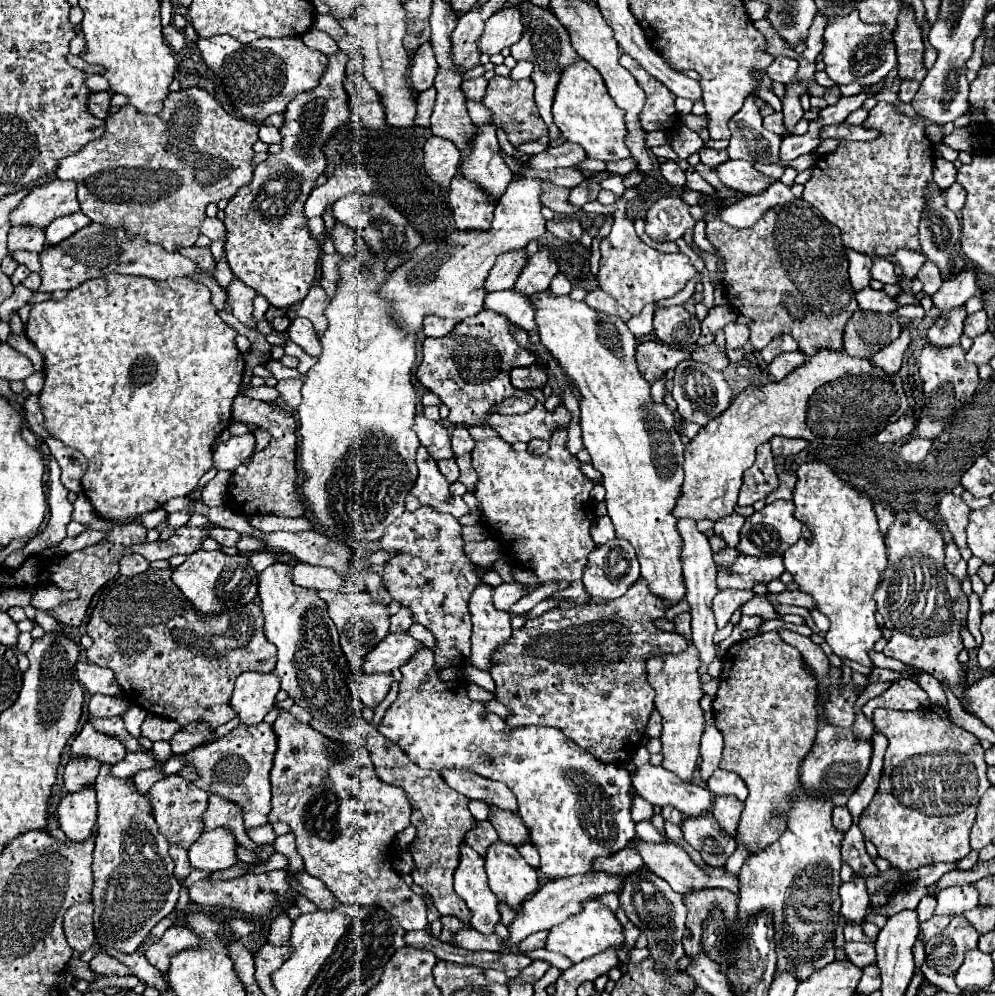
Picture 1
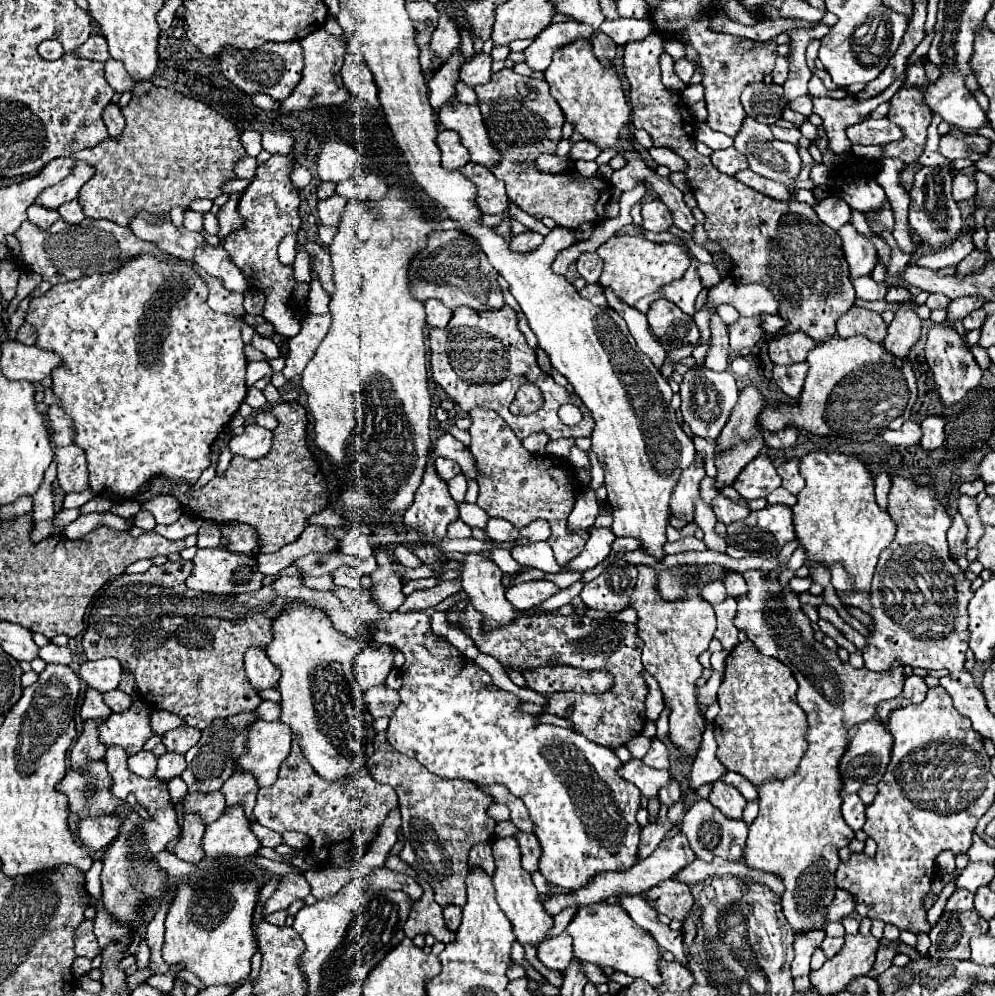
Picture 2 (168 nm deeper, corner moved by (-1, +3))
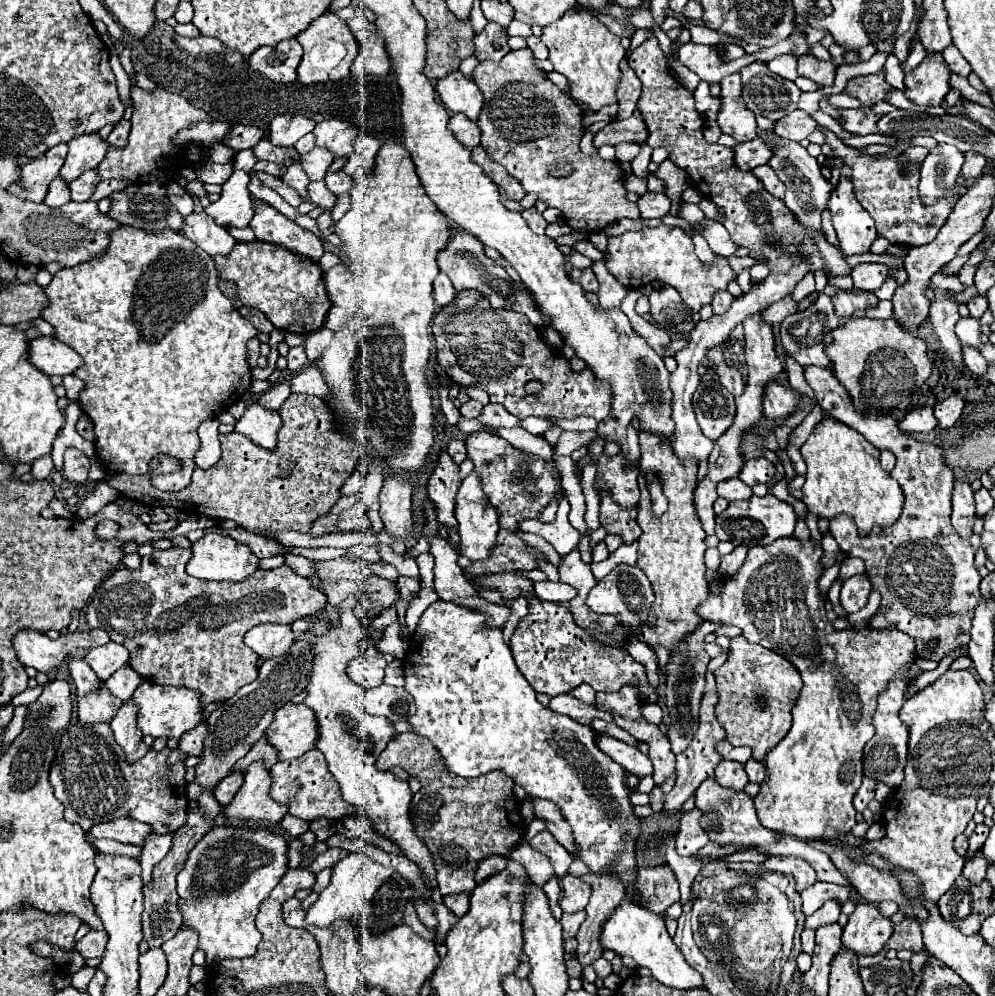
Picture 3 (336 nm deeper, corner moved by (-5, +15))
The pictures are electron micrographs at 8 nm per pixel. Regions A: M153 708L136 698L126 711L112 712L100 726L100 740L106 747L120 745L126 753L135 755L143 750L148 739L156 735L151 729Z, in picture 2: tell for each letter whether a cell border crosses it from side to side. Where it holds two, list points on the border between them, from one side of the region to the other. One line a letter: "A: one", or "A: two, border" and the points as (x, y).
A: one

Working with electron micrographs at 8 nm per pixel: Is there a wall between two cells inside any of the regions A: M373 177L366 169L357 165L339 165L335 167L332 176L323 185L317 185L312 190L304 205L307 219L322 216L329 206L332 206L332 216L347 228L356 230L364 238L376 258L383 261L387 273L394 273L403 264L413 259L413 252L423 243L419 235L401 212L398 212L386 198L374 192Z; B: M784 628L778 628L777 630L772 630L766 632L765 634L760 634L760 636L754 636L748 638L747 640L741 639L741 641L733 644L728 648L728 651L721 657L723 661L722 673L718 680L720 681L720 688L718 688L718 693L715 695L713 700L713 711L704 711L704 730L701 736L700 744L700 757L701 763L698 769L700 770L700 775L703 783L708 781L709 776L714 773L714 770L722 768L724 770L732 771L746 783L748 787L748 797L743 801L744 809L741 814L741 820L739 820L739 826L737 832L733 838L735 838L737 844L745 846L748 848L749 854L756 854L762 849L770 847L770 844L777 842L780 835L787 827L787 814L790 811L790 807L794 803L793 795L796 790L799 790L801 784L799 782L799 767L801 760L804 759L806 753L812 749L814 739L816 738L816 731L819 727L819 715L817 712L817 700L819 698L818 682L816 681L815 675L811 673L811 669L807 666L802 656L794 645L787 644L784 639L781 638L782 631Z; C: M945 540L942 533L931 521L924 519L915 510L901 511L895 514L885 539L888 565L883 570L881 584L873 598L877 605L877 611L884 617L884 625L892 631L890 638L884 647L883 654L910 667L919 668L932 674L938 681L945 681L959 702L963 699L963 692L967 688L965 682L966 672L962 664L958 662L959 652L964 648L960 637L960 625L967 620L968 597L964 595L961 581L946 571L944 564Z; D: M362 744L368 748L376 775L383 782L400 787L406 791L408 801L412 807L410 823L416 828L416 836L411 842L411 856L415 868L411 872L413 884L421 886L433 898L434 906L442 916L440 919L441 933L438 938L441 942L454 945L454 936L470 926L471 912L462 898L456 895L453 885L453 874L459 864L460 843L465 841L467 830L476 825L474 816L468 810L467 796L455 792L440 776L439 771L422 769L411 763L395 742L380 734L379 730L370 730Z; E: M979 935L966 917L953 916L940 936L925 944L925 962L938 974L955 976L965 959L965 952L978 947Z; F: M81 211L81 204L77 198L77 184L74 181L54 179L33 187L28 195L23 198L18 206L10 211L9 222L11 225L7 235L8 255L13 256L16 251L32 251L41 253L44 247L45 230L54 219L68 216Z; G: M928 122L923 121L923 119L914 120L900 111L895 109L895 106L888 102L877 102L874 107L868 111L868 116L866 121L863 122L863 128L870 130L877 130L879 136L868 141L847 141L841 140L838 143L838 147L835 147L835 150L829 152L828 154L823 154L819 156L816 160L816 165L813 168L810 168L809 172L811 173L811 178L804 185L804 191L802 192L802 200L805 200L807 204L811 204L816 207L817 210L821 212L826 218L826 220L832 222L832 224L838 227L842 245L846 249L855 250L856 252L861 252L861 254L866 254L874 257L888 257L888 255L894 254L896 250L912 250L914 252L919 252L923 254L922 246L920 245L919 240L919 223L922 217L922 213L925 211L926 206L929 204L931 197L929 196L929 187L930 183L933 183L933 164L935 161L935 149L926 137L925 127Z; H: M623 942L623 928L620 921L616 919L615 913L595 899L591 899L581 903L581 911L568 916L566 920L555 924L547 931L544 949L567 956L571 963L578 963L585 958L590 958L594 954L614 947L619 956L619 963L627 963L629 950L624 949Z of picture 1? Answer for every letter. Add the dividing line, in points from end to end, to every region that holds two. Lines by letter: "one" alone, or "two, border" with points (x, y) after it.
A: two, border (373, 192), (362, 194), (356, 190), (352, 191), (338, 199), (332, 206)
B: two, border (713, 711), (714, 723), (722, 734), (719, 766)
C: one
D: two, border (442, 916), (453, 915), (465, 926)
E: one
F: two, border (11, 227), (33, 226), (44, 231)
G: one
H: one

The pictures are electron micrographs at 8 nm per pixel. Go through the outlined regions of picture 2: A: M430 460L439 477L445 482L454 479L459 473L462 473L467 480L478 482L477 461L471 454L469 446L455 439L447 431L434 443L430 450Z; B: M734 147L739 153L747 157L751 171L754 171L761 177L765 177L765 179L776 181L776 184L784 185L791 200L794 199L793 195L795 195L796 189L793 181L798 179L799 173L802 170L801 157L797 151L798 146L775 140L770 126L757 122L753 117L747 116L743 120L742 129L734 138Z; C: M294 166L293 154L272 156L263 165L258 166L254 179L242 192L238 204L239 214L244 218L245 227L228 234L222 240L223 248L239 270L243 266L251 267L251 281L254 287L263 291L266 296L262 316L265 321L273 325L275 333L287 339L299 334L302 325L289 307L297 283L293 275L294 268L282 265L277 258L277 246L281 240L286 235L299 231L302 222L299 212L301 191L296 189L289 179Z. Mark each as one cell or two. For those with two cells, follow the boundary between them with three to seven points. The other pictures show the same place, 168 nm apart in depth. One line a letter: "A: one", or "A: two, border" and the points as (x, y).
A: two, border (432, 462), (437, 456), (451, 458), (458, 465), (461, 472)
B: one
C: one

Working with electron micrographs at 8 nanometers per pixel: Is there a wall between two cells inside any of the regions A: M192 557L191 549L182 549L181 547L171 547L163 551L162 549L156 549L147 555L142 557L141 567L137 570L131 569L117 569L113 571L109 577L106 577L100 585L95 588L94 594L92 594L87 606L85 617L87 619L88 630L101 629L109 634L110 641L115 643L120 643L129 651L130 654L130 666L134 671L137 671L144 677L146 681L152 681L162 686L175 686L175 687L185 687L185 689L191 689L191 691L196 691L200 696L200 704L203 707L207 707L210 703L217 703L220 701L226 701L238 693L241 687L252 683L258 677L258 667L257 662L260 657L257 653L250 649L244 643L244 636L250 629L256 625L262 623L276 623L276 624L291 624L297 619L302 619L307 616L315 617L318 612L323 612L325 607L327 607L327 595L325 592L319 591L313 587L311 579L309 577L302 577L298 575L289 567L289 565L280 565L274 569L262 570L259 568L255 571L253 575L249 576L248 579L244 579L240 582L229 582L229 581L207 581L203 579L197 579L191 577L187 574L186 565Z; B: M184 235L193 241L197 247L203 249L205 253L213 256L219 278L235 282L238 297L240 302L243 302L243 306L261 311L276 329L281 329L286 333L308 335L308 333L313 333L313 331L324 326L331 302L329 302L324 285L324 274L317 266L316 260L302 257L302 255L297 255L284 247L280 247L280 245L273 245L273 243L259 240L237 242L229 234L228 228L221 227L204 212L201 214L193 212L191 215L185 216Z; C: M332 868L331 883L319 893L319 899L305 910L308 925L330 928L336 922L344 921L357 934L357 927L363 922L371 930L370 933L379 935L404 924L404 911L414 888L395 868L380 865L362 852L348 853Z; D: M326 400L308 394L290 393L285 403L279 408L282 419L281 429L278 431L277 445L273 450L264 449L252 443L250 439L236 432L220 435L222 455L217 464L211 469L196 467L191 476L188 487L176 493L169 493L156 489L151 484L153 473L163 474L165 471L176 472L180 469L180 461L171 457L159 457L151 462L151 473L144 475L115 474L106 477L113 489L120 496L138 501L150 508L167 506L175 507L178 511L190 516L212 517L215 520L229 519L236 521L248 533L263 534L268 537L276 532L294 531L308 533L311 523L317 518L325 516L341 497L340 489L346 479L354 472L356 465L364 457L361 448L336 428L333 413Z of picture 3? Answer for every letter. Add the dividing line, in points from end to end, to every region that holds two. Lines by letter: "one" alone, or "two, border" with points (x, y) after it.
A: one
B: two, border (237, 242), (226, 256), (220, 254), (213, 256)
C: one
D: one

